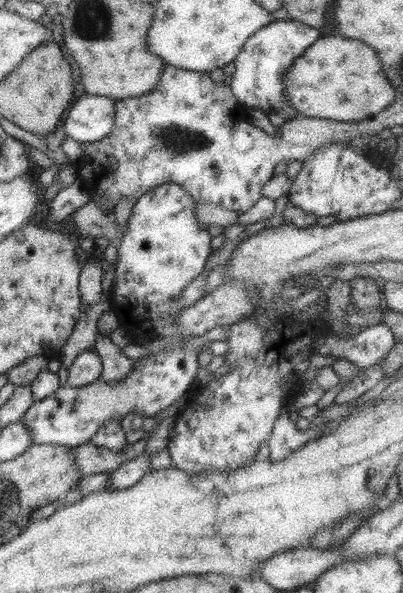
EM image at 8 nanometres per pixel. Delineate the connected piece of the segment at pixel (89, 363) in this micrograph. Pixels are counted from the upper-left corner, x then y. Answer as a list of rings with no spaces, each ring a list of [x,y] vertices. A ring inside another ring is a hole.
[[[92,348],[80,353],[68,370],[67,385],[84,387],[99,380],[102,375],[102,359],[96,349]]]

